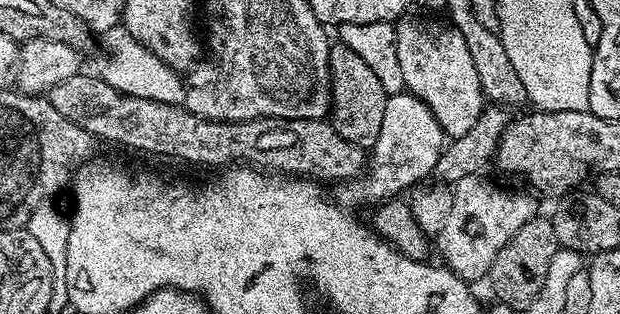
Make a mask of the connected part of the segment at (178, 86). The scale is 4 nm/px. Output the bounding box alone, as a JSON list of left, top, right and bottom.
[95,26,185,105]

